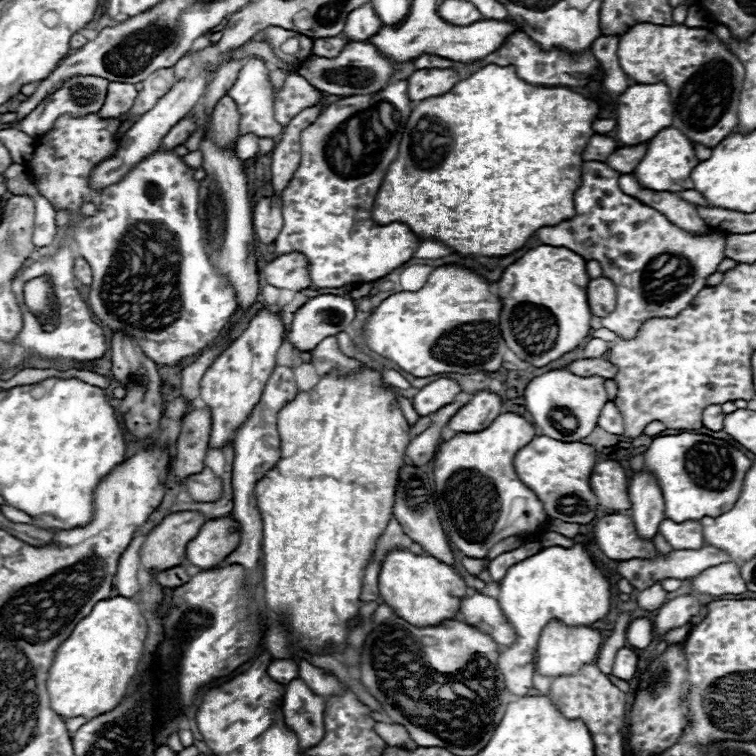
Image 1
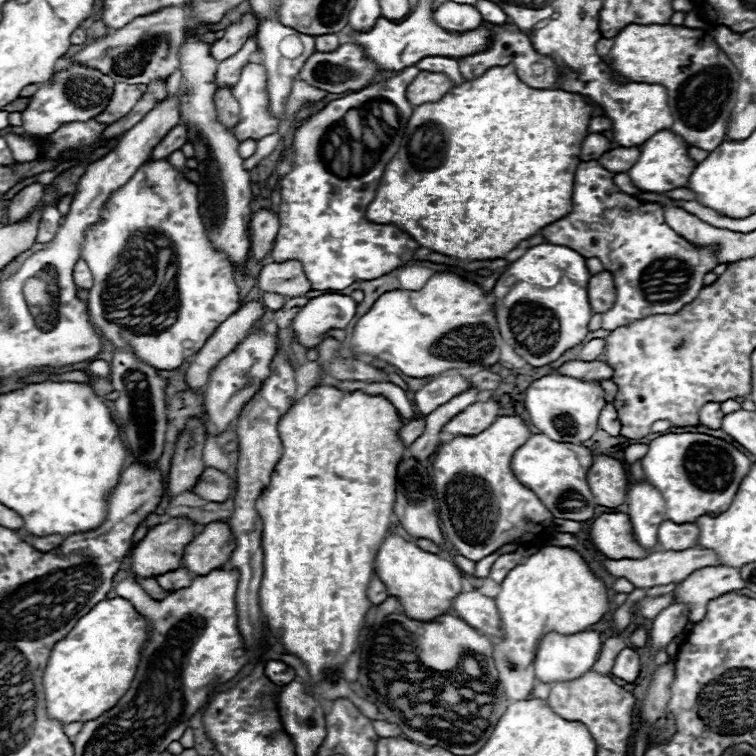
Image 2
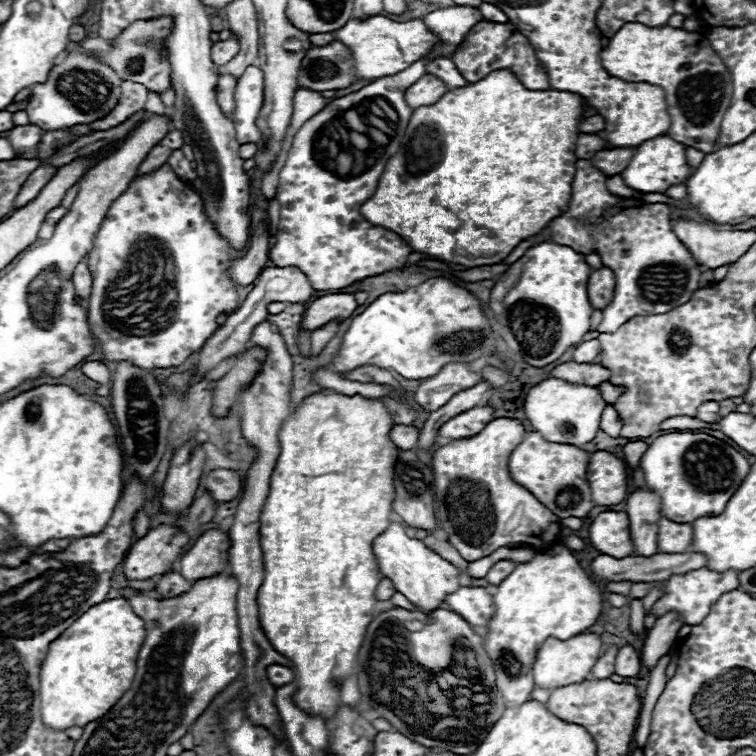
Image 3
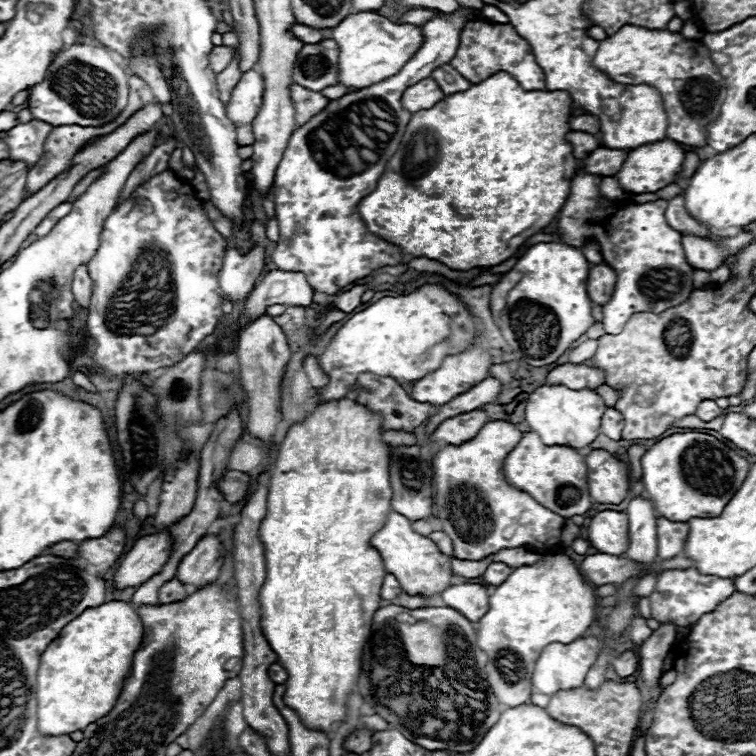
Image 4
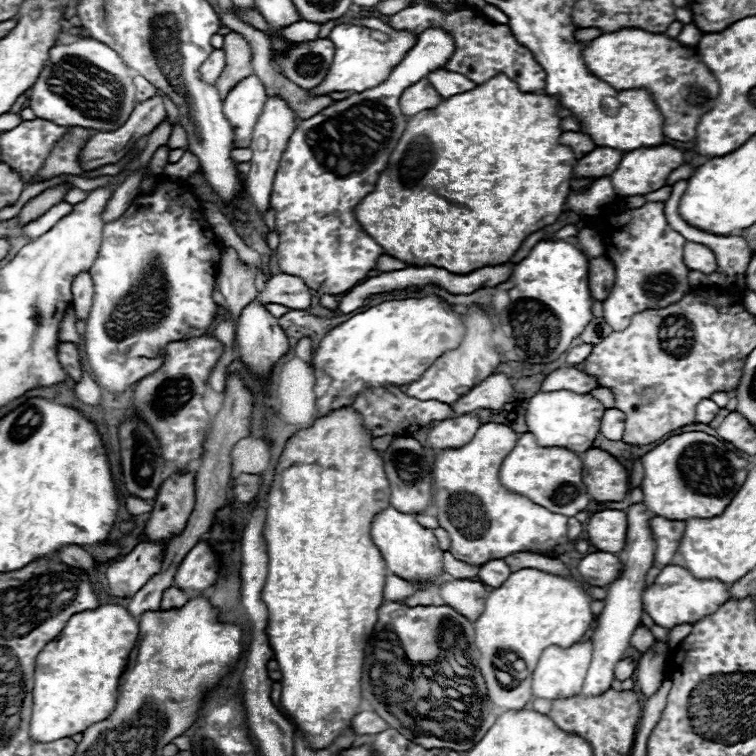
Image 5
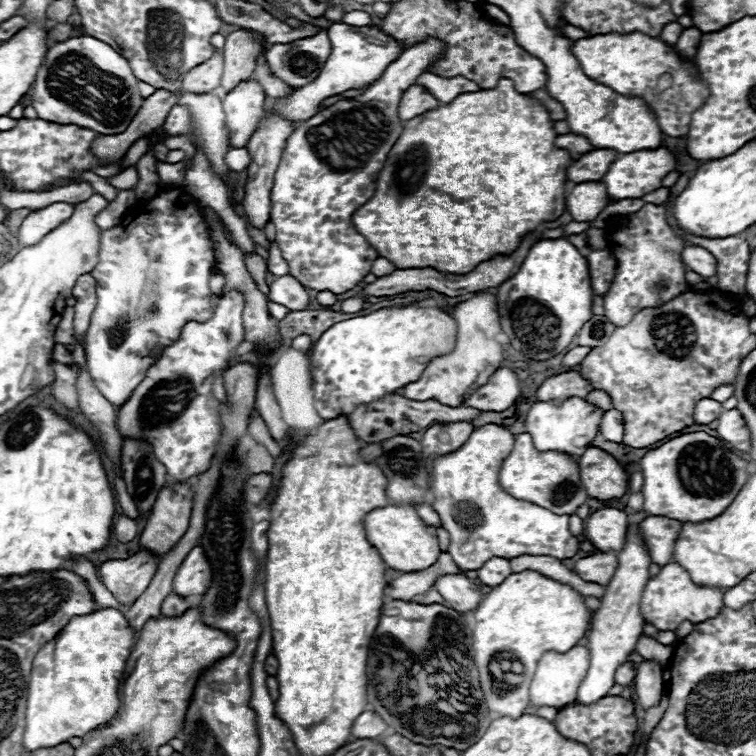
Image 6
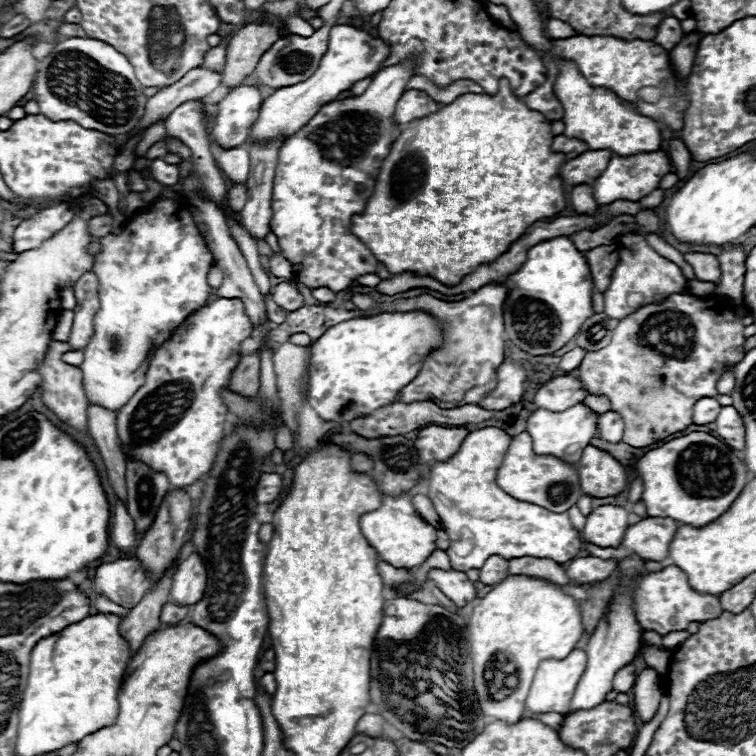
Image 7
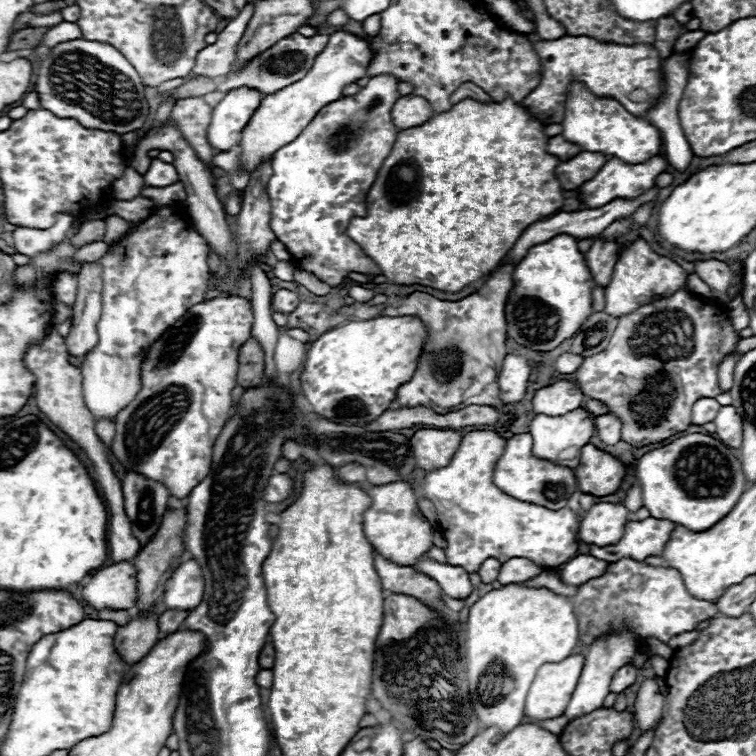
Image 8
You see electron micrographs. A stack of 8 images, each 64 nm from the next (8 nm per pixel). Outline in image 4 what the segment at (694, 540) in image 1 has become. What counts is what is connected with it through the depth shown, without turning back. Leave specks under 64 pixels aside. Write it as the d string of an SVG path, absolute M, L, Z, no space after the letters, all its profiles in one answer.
M658 518L656 522L658 532L658 556L662 560L678 556L684 550L690 526L688 524L670 524L670 520Z

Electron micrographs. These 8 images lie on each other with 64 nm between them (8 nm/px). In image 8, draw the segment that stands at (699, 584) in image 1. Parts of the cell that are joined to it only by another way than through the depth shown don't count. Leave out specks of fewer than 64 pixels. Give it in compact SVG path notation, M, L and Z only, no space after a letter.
M632 558L612 562L608 572L600 578L592 578L580 586L580 592L572 598L574 614L578 618L580 640L588 648L596 636L622 628L624 624L642 638L658 638L668 642L674 634L694 630L696 624L714 618L718 614L714 600L700 600L690 596L684 580L674 568L652 568Z

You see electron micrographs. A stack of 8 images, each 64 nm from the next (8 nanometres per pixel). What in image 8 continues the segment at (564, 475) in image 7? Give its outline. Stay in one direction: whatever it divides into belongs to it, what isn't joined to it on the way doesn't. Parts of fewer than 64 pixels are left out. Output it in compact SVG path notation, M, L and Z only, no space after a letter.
M528 432L508 438L504 454L500 456L500 460L496 464L496 470L494 470L494 484L502 492L506 492L508 496L512 496L516 500L546 506L550 510L564 508L568 504L570 496L578 490L578 482L576 482L576 476L574 476L572 468L554 464L550 460L536 458L532 454L532 436Z

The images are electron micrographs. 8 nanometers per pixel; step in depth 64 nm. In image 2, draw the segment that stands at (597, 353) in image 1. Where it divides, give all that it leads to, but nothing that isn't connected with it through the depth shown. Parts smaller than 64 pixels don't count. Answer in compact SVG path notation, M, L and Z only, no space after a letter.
M594 338L590 342L586 342L580 350L580 360L586 360L586 362L592 362L596 360L600 354L604 352L604 340L602 338Z

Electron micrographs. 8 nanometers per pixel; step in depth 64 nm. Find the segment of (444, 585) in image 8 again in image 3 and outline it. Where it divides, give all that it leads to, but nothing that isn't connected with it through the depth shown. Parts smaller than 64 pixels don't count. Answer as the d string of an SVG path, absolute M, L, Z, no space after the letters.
M478 586L458 588L454 594L448 594L446 604L452 612L458 612L470 626L488 628L490 620L494 618L492 596Z

